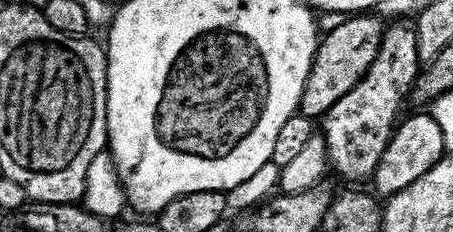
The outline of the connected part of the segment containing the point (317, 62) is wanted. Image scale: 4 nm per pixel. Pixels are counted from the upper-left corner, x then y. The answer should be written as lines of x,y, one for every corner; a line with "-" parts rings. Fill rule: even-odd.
349,16
342,26
337,26
329,35
320,39
317,55
311,68
311,76
305,85
300,113
309,119
317,120
326,115
329,109
347,96
365,80
369,69
379,56
381,42
386,33
386,23
377,16

